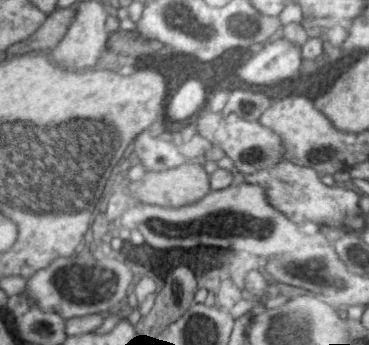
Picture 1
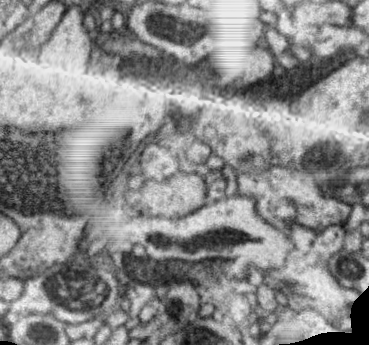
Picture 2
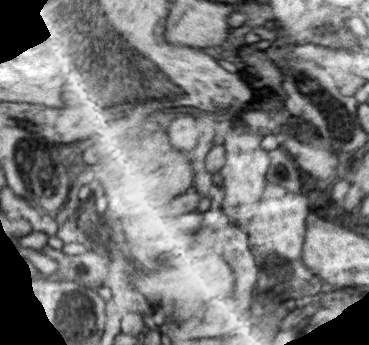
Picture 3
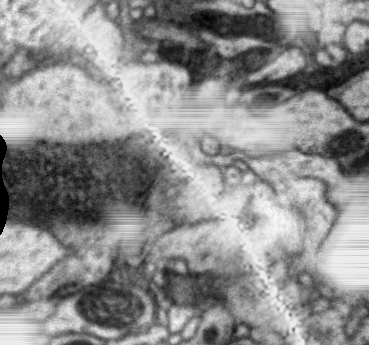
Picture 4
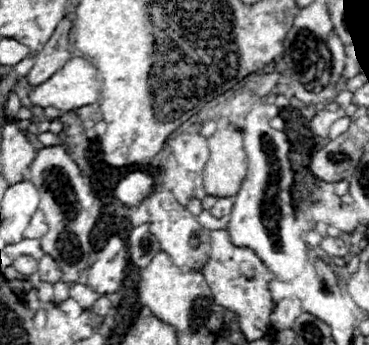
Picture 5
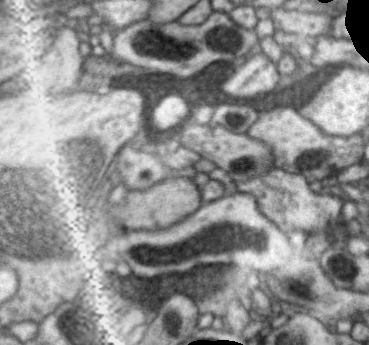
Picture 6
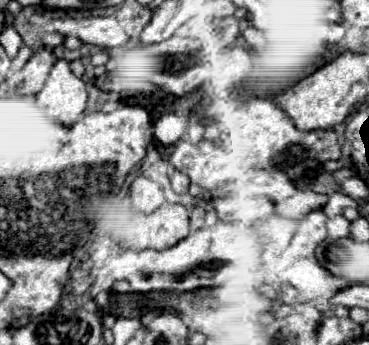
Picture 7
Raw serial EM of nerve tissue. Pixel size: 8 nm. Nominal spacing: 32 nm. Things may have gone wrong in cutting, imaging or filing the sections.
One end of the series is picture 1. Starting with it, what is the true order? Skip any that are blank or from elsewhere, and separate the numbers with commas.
1, 6, 5, 2, 7, 4, 3

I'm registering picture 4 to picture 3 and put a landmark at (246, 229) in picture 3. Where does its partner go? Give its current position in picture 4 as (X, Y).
(288, 146)

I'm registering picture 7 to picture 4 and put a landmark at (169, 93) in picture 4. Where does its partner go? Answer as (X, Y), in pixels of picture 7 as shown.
(130, 133)

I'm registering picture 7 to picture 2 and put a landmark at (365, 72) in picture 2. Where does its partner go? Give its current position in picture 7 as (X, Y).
(353, 66)

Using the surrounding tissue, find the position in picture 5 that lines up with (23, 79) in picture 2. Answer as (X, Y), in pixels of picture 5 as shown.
(100, 21)

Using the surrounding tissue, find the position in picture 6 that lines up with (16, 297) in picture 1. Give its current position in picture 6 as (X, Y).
(31, 342)

